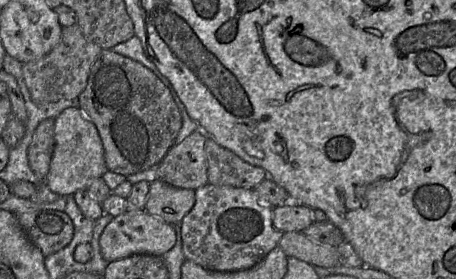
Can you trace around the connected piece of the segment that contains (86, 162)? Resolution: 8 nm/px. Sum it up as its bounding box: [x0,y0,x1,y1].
[44,107,108,197]

